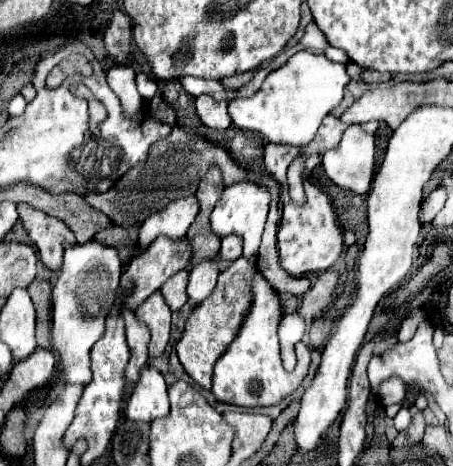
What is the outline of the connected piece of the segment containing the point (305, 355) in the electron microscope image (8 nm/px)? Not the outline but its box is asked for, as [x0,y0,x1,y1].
[211,273,311,407]

